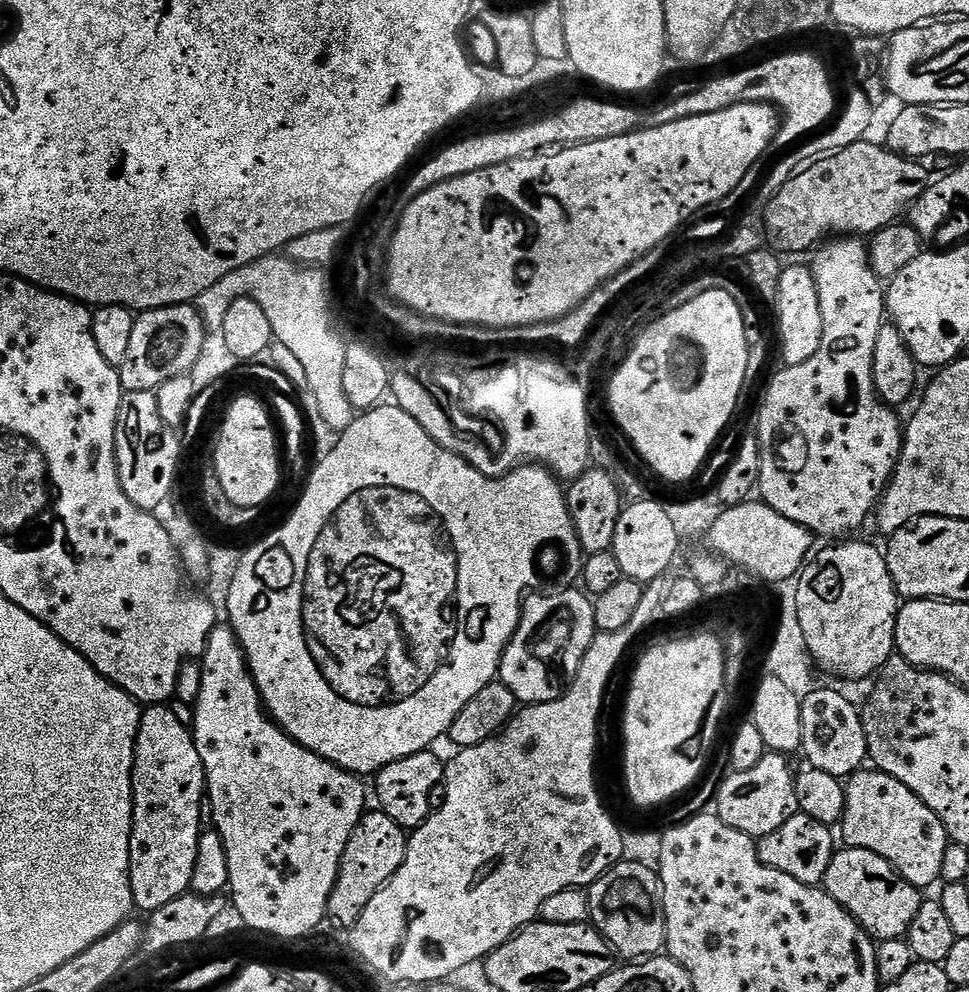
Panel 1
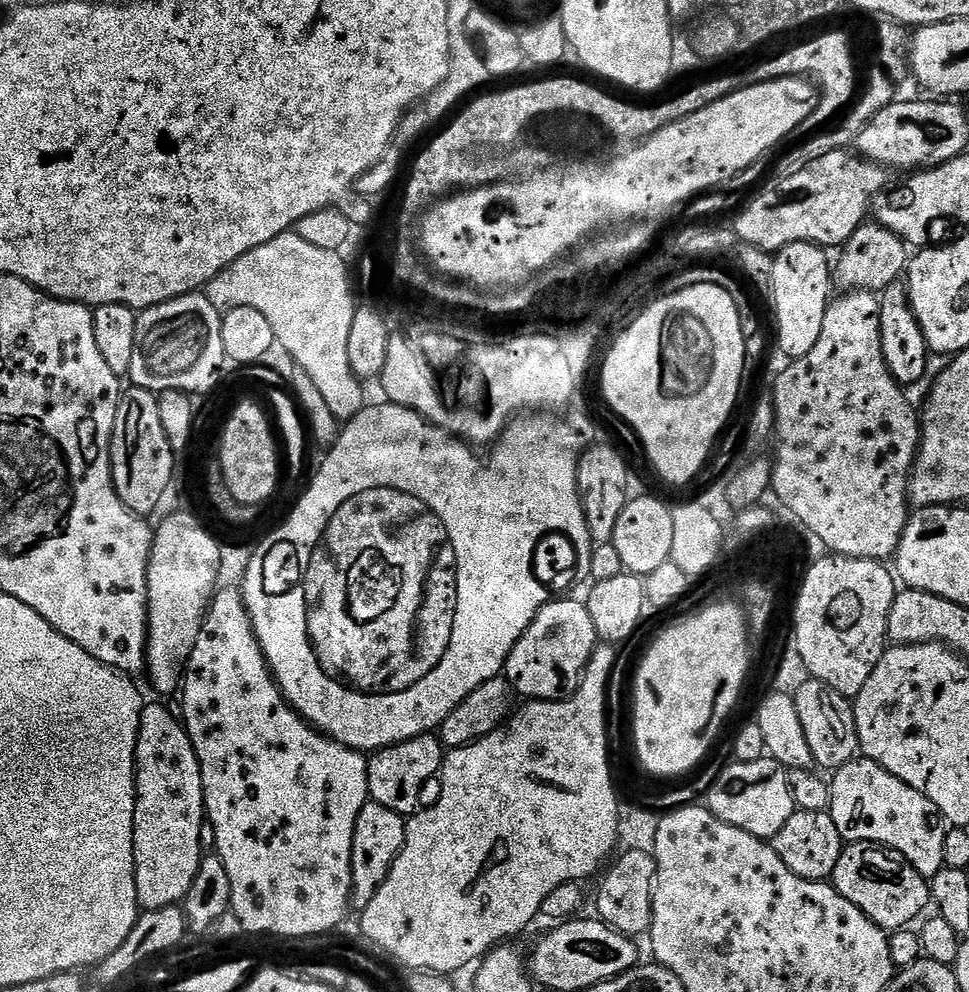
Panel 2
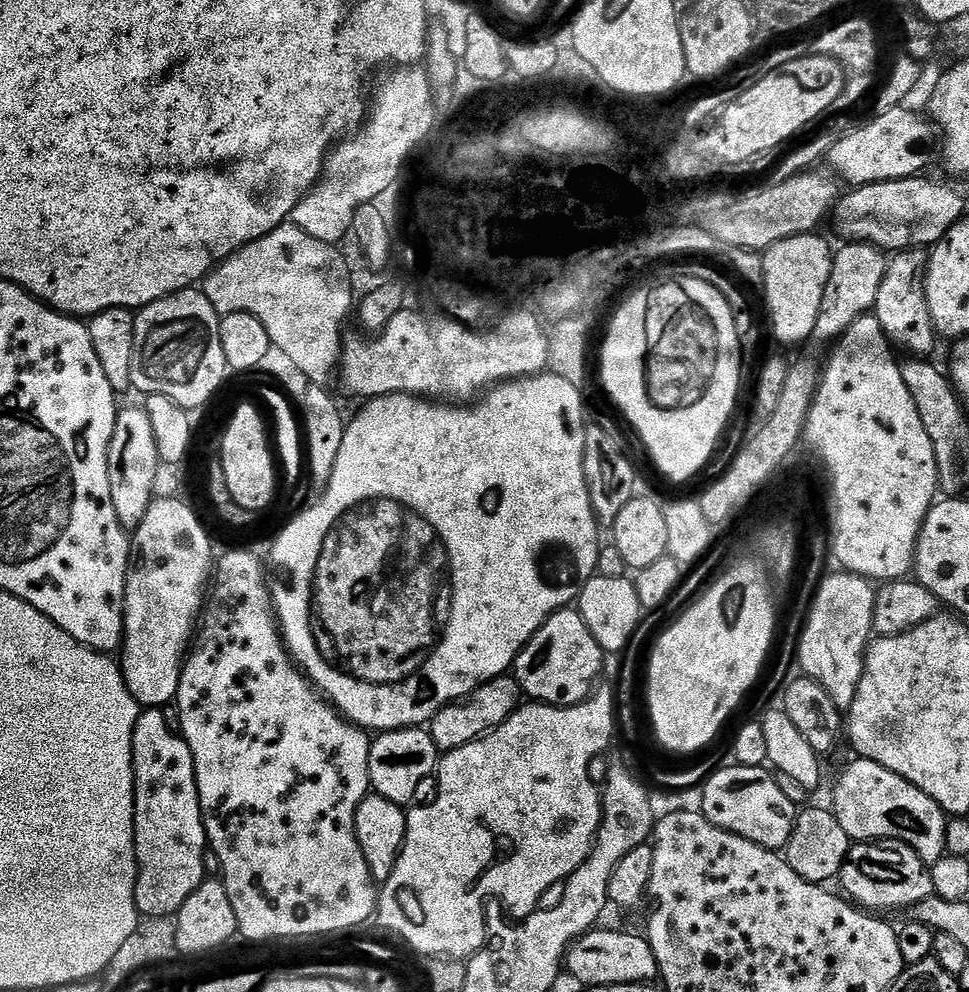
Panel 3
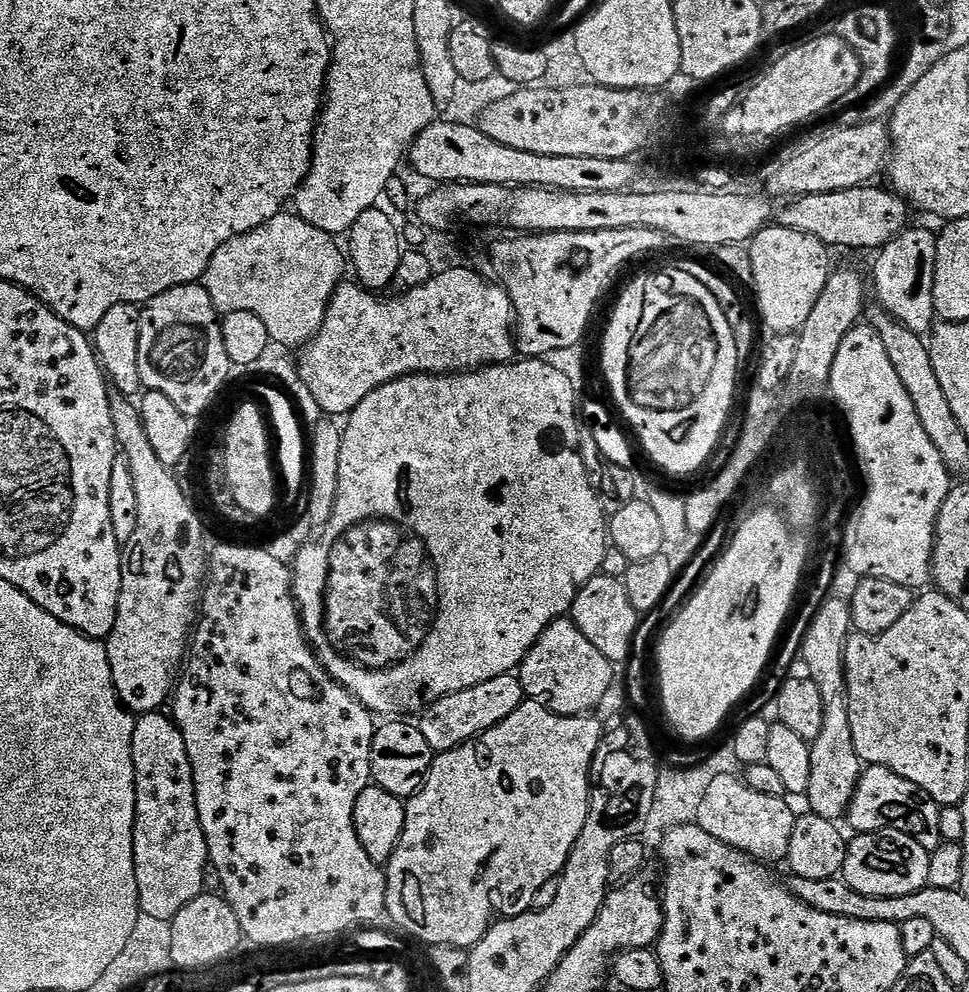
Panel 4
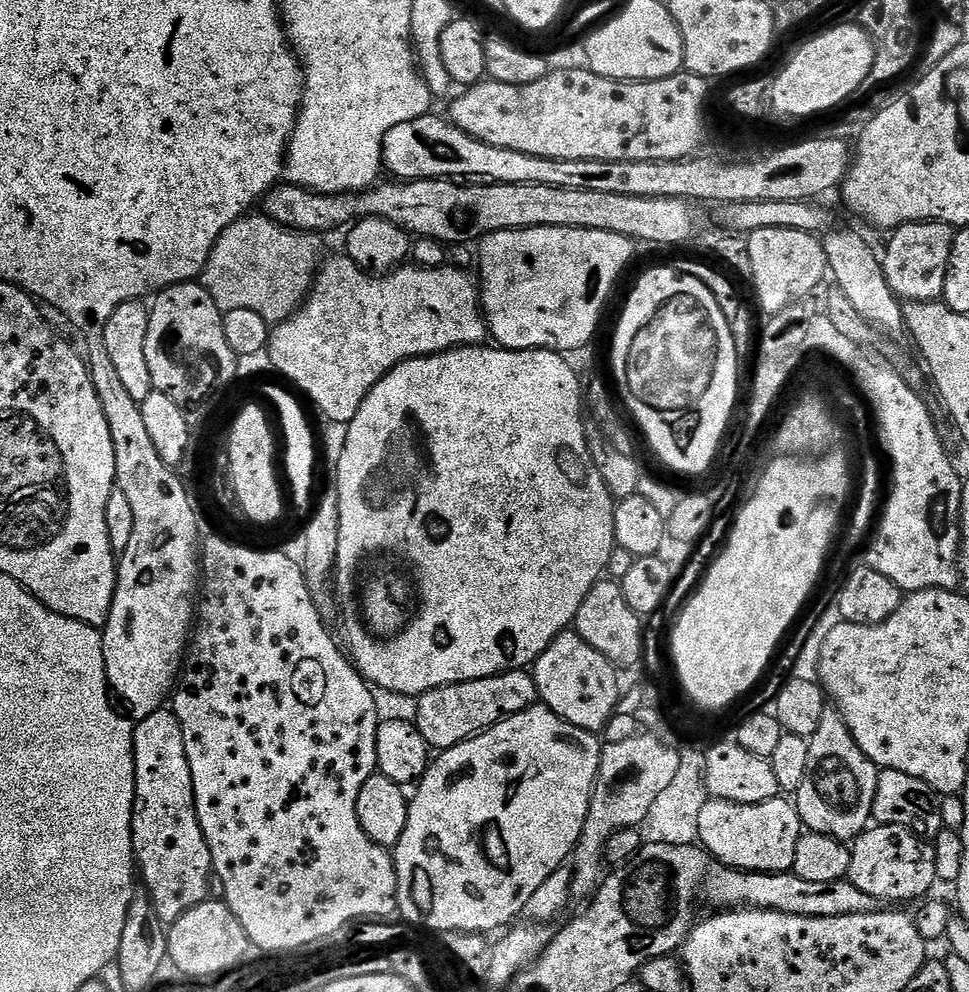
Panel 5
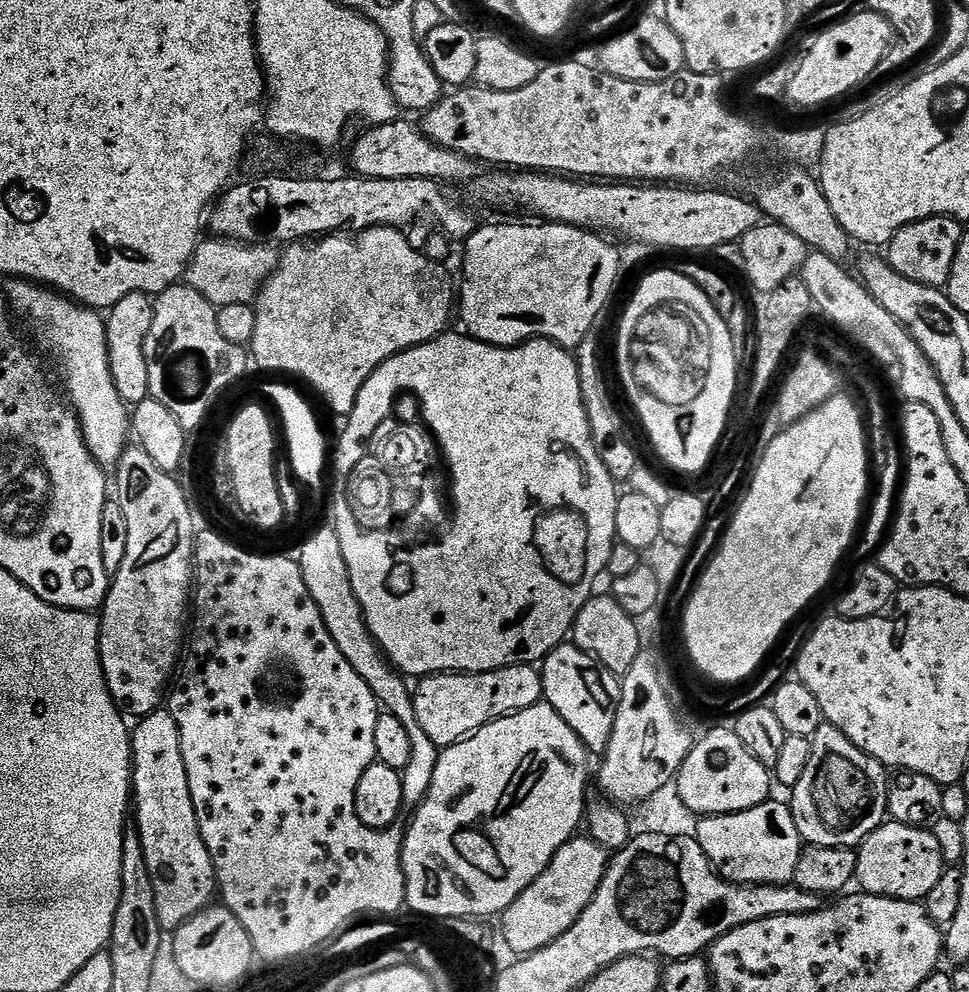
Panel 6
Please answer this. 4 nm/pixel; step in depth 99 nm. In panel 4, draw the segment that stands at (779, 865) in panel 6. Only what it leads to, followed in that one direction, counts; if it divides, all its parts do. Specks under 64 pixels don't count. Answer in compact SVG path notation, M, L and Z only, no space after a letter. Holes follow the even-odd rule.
M739 775L719 776L710 782L702 806L698 809L696 823L706 834L714 834L718 842L726 842L731 848L745 852L753 860L783 861L790 850L790 834L794 834L797 813L787 804L784 796L762 794L750 787Z

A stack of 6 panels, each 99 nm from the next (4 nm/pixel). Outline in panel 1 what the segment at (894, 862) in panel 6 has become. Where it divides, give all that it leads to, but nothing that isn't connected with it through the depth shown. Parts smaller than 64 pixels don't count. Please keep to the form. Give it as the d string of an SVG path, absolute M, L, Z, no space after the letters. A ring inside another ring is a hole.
M841 847L832 857L822 887L876 942L907 937L910 922L914 922L922 903L921 889L899 876L886 858L861 848Z

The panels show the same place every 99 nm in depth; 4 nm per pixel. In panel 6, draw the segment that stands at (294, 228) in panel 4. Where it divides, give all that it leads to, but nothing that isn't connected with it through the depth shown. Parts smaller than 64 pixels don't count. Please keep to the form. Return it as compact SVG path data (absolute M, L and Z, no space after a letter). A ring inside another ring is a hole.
M201 239L188 264L186 283L216 308L252 304L279 264L281 253L264 242L241 244L239 240L211 239Z

